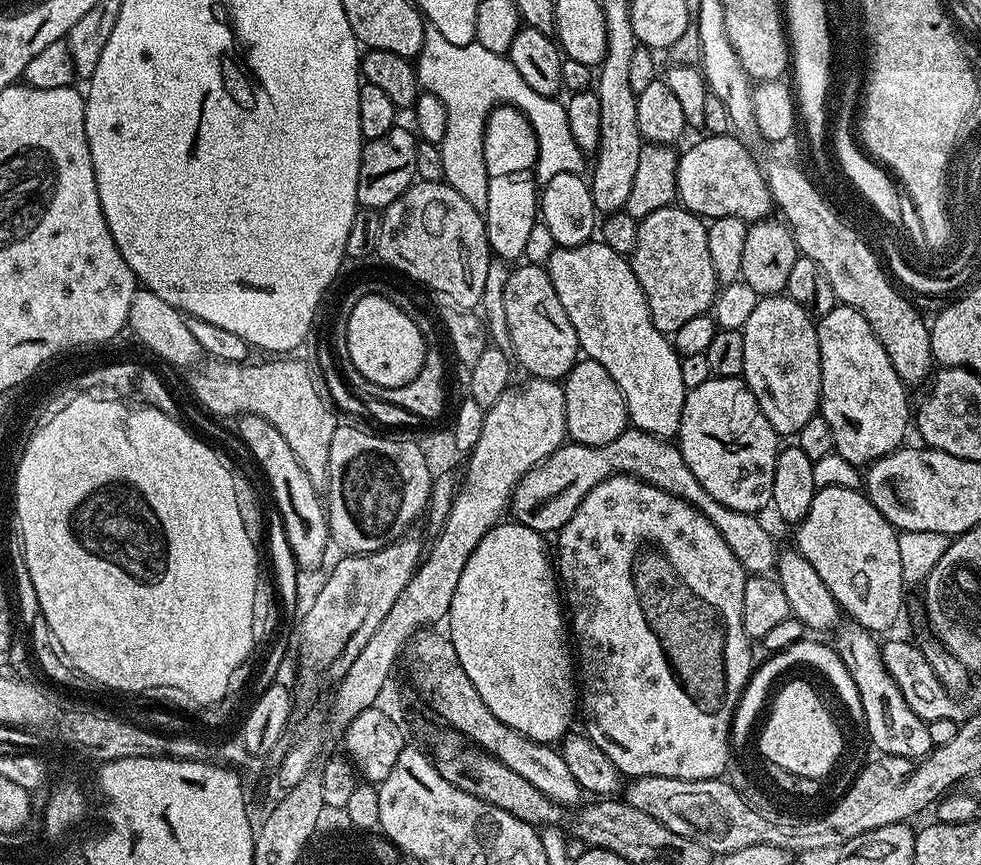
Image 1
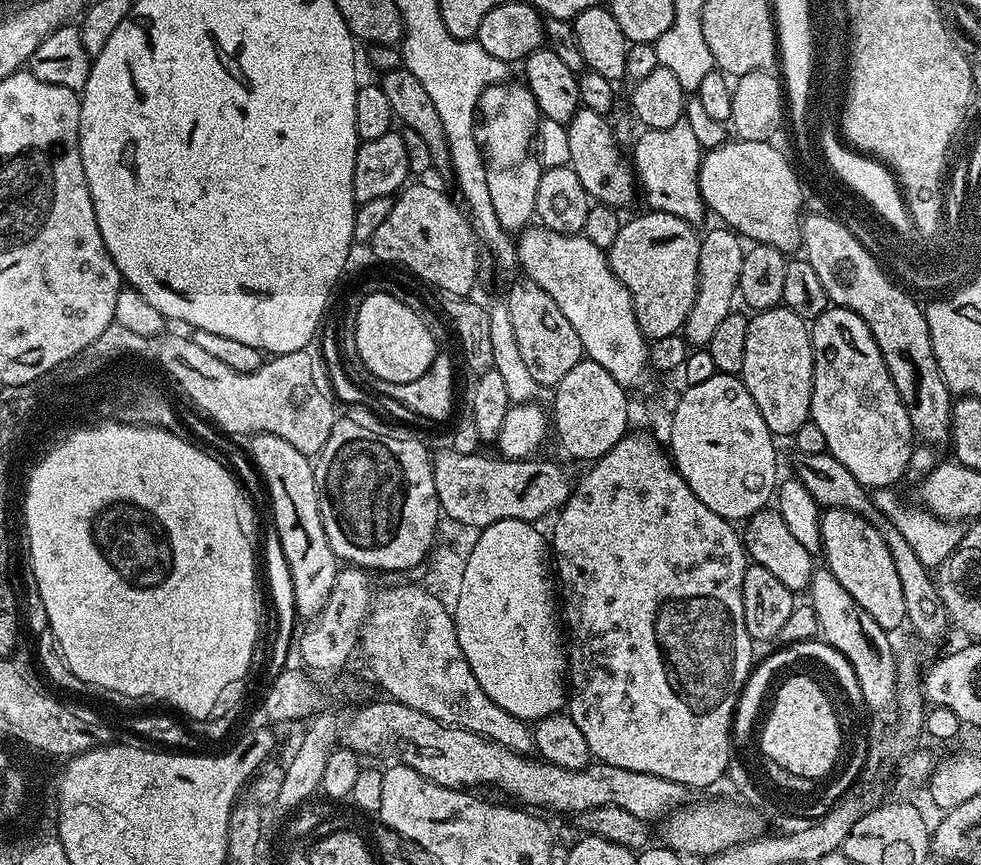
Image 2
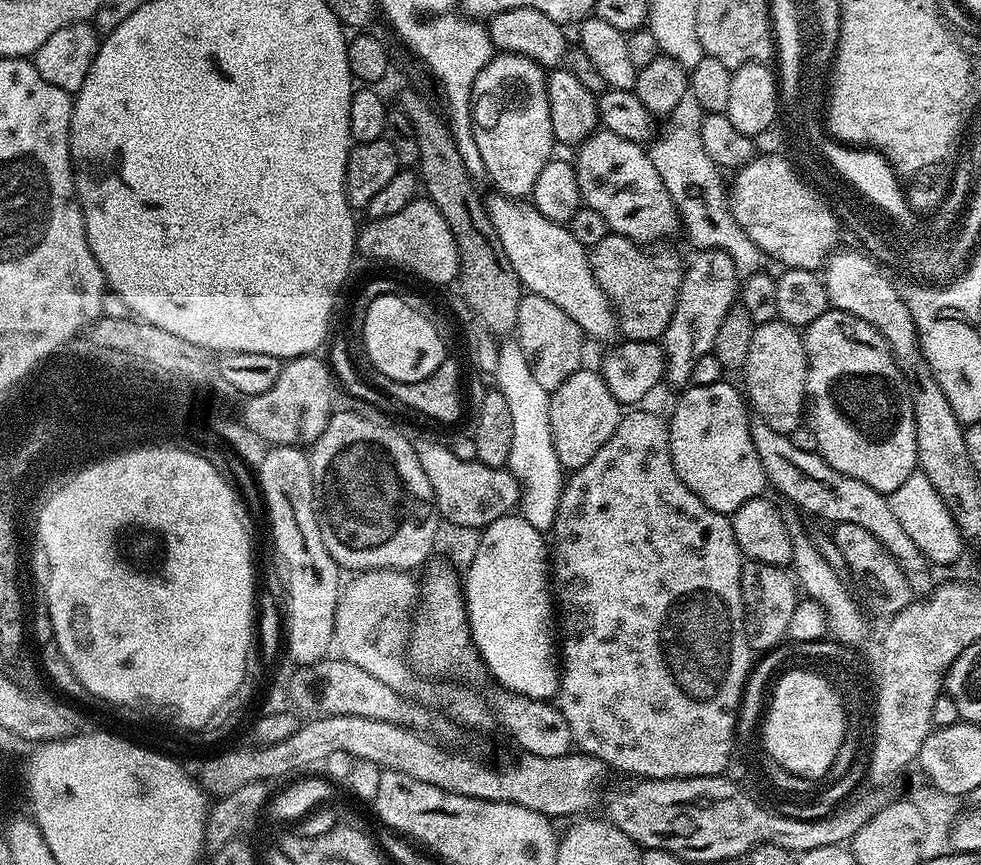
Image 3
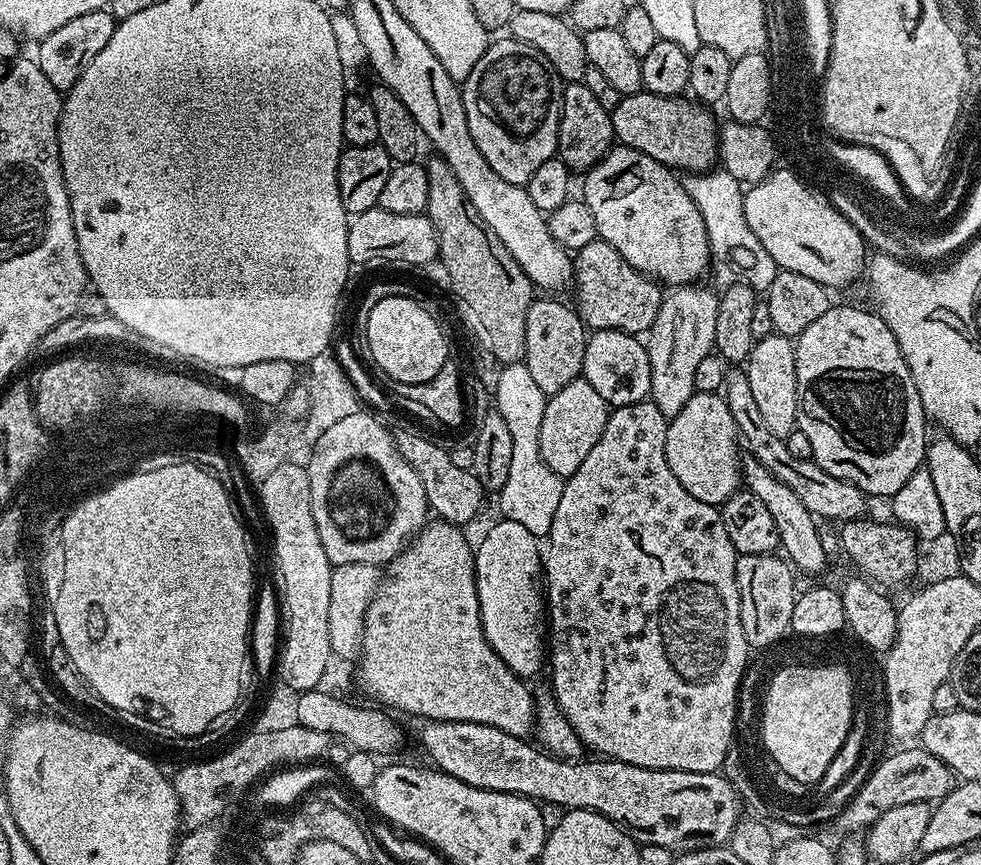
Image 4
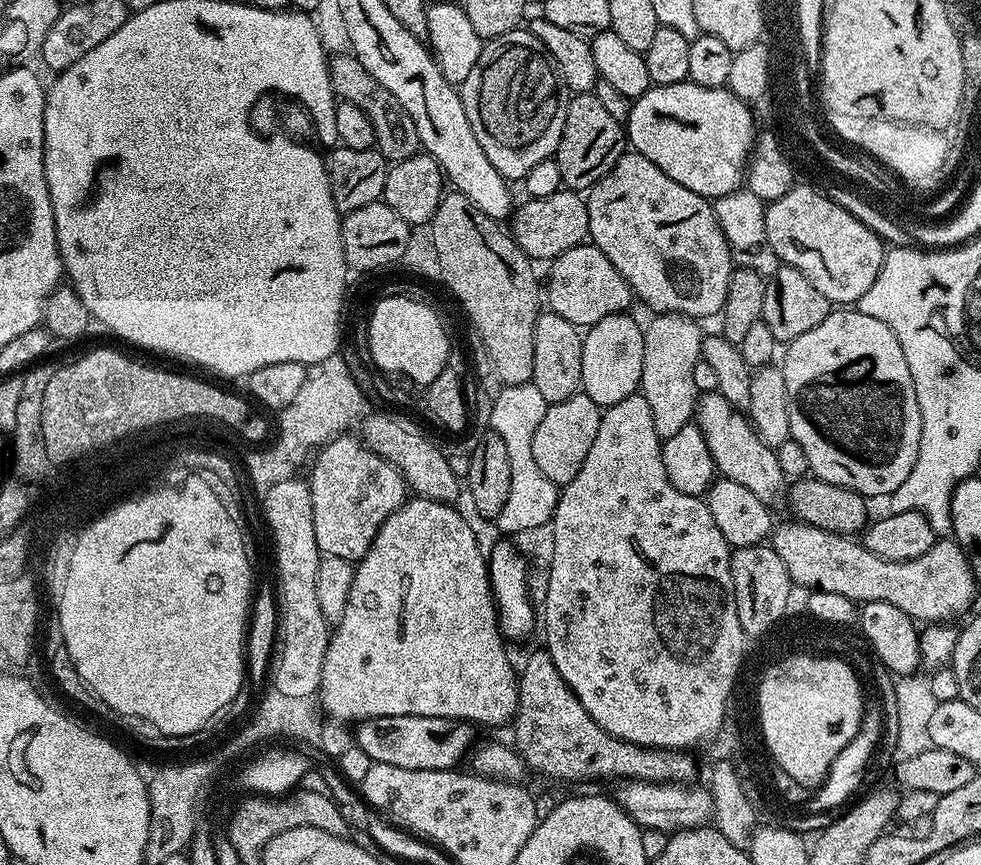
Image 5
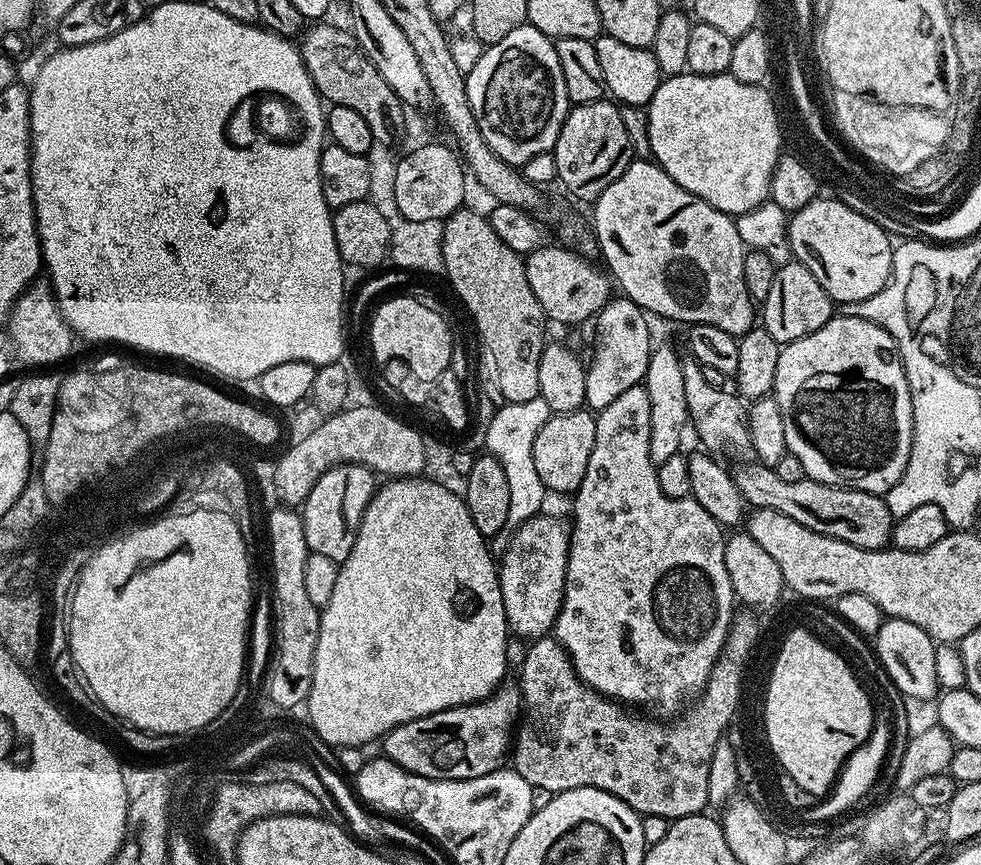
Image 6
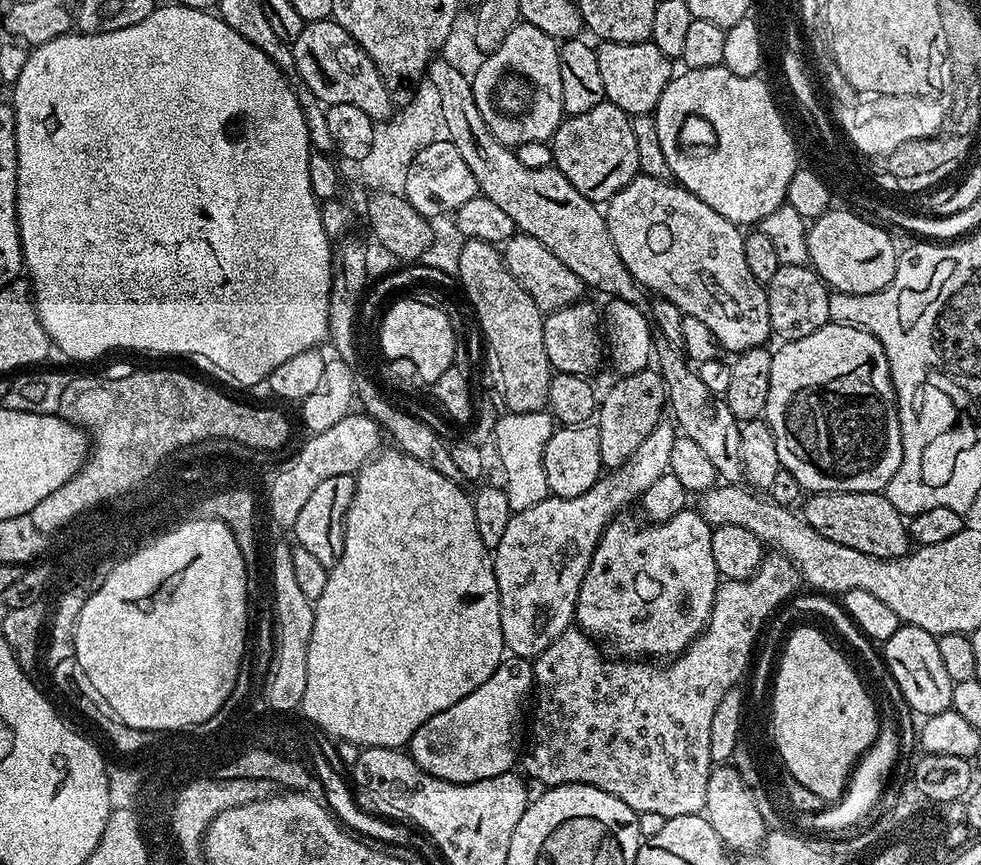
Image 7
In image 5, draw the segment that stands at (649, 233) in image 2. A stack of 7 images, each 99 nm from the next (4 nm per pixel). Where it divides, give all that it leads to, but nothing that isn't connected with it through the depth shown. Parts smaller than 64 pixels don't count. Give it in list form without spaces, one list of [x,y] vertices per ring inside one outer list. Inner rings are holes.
[[[585,242],[566,250],[566,254],[551,261],[546,284],[546,304],[554,314],[566,318],[577,326],[591,326],[607,315],[627,313],[634,304],[632,287],[614,270],[614,262],[598,250],[598,246]]]

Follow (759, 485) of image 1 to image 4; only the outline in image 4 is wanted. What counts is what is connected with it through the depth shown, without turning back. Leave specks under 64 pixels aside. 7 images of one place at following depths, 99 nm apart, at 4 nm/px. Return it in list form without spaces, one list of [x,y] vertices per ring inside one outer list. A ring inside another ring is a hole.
[[[695,392],[690,402],[686,402],[686,406],[682,406],[682,410],[678,410],[678,414],[669,419],[666,430],[666,462],[669,463],[670,474],[674,474],[674,478],[678,478],[678,482],[682,482],[682,486],[698,502],[723,506],[741,487],[742,448],[738,443],[734,414],[730,414],[730,406],[720,392]]]

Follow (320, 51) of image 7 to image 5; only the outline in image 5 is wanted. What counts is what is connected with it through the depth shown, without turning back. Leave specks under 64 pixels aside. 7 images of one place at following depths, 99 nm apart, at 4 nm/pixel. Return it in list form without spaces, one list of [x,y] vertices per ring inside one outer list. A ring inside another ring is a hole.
[[[333,55],[328,61],[328,73],[332,79],[332,90],[340,100],[354,102],[354,106],[366,110],[366,118],[370,118],[374,125],[376,151],[381,152],[390,162],[405,160],[421,151],[414,118],[402,110],[402,102],[398,102],[398,98],[394,98],[394,94],[390,94],[390,90],[386,90],[386,86],[382,86],[382,82],[378,82],[378,78],[374,78],[374,74],[370,74],[370,70],[366,70],[366,66],[362,66],[356,56]]]

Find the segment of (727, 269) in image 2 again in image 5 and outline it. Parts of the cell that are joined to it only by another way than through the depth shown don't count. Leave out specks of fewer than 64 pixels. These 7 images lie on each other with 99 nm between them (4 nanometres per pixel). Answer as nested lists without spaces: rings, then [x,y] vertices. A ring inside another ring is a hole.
[[[666,312],[651,317],[653,320],[646,324],[644,331],[645,353],[642,359],[642,374],[639,395],[650,402],[650,414],[654,414],[654,430],[658,430],[661,441],[668,440],[682,426],[693,423],[696,414],[698,393],[694,386],[694,366],[700,358],[700,341],[702,331],[695,319],[690,316],[681,316],[679,312]]]

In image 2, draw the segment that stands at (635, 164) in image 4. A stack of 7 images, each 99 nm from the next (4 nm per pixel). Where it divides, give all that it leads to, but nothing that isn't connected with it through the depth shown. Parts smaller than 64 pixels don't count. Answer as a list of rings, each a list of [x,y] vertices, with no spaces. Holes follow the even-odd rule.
[[[583,106],[574,114],[572,121],[566,125],[570,146],[568,164],[574,174],[578,174],[578,179],[582,181],[582,186],[586,186],[593,201],[621,206],[620,204],[630,203],[635,196],[637,199],[638,177],[633,165],[624,161],[613,125],[608,125],[608,122],[605,117],[594,114],[594,110]]]

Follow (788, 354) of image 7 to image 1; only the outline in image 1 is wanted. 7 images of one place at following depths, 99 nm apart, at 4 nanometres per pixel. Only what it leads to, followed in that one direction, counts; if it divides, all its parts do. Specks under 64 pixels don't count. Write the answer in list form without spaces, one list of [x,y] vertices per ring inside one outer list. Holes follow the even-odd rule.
[[[837,306],[830,310],[830,314],[819,317],[816,333],[822,366],[819,415],[830,422],[835,455],[840,455],[848,464],[867,466],[905,443],[908,428],[910,432],[910,404],[908,408],[908,396],[904,393],[907,392],[906,386],[898,378],[894,366],[890,366],[890,358],[886,350],[882,350],[882,342],[878,342],[874,330],[870,330],[870,322],[866,322],[858,310]]]

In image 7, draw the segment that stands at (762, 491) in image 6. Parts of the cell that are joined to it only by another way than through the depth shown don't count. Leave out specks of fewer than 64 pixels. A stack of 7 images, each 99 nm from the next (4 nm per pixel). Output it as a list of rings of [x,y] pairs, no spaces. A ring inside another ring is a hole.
[[[663,338],[655,341],[654,364],[659,371],[660,377],[664,380],[666,402],[670,408],[672,406],[670,416],[677,429],[679,429],[683,435],[689,436],[689,438],[709,456],[710,463],[714,466],[717,477],[719,477],[721,481],[730,484],[740,484],[741,481],[744,480],[741,449],[742,438],[740,437],[741,421],[736,420],[734,414],[730,414],[730,406],[724,401],[724,397],[710,394],[709,388],[702,382],[702,378],[698,378],[695,367],[689,363],[685,355],[679,349],[672,348],[670,342],[666,342]],[[818,492],[803,501],[802,515],[807,524],[822,534],[822,538],[842,542],[842,546],[850,546],[850,550],[862,550],[862,554],[879,560],[893,560],[910,551],[905,517],[894,510],[884,492]]]

